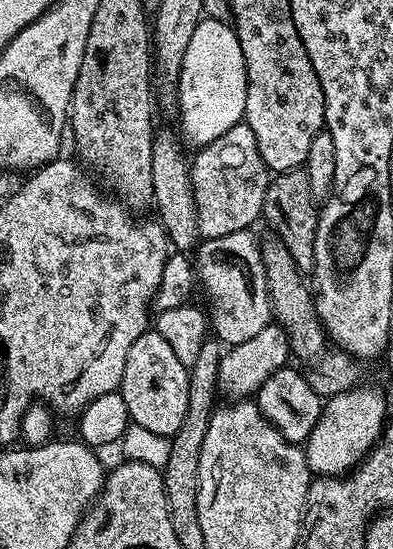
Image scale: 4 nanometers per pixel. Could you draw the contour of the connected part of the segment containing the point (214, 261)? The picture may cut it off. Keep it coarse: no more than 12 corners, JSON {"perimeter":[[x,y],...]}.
{"perimeter":[[261,240],[199,244],[210,327],[233,347],[273,322]]}

